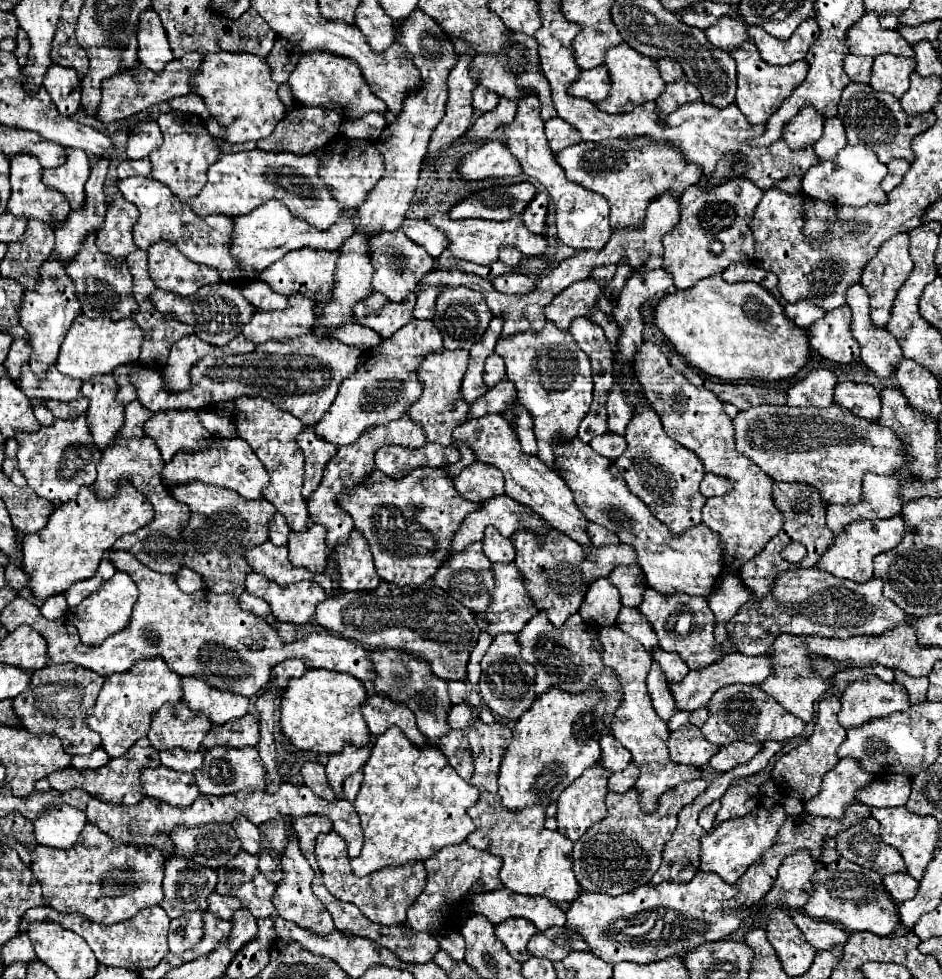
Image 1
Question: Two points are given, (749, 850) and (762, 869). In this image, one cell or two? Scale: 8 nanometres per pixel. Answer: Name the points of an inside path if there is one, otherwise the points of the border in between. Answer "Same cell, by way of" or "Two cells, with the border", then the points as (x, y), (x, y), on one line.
Two cells, with the border (738, 882), (738, 879), (760, 859), (762, 853), (768, 851), (771, 844), (774, 844), (775, 839)

